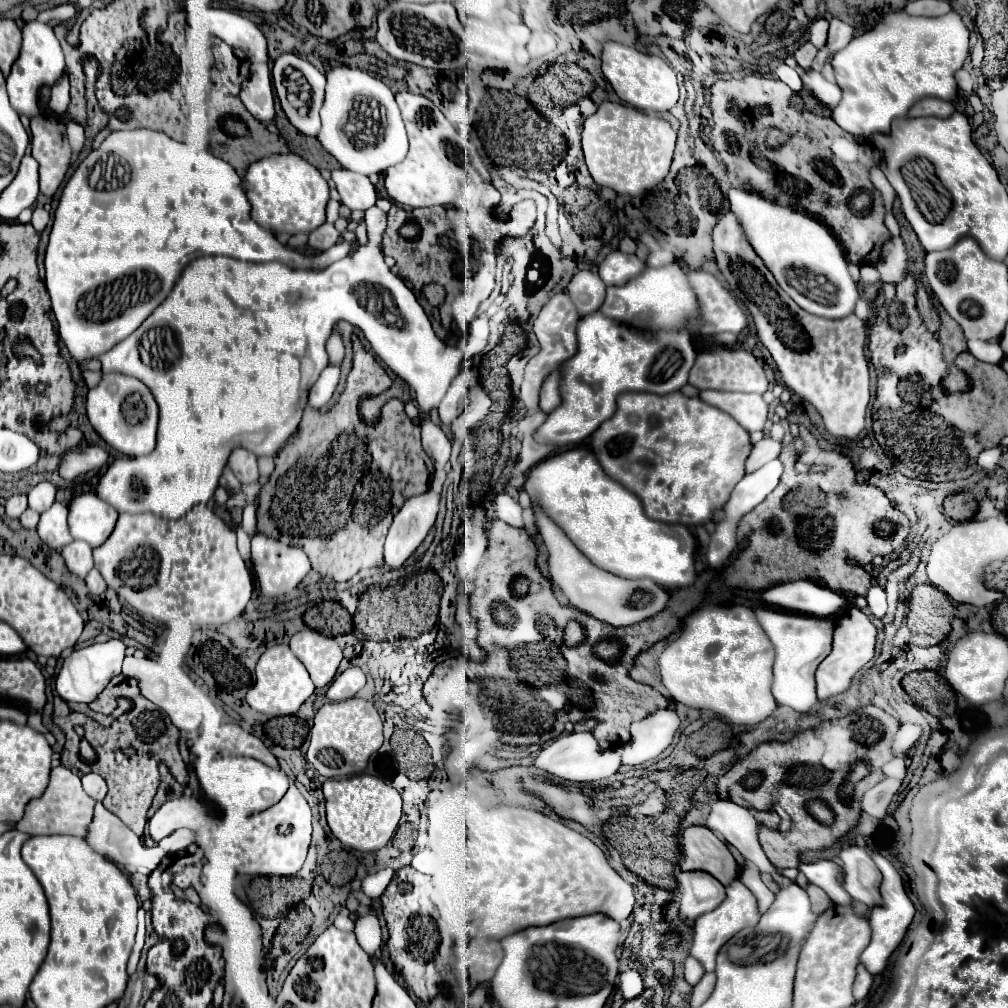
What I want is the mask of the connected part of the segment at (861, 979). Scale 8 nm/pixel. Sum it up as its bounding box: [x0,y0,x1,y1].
[854,966,872,1000]

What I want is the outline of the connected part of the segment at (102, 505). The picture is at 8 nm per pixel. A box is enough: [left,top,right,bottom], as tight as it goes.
[68,494,118,548]

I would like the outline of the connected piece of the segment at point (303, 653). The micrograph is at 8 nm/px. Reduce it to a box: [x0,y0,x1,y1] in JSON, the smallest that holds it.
[290,628,342,688]

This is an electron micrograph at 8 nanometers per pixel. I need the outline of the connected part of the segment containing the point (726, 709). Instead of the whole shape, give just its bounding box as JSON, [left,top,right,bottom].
[658,606,776,726]

